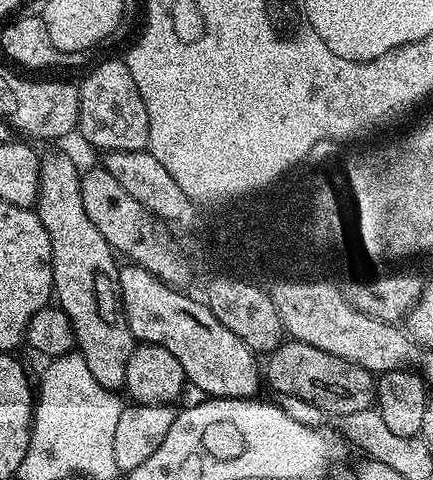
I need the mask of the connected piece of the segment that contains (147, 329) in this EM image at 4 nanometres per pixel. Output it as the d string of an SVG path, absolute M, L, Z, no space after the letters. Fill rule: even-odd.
M133 264L119 269L118 290L135 339L142 344L168 348L180 360L180 368L184 368L191 387L203 390L203 395L212 398L252 398L259 393L260 362L255 352L220 324L205 301L197 302L181 289L165 286L143 266Z

